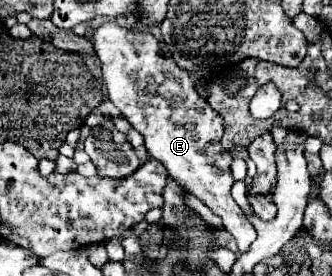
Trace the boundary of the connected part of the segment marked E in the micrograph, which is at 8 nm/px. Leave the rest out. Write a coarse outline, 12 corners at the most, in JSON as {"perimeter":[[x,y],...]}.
{"perimeter":[[93,29],[111,103],[169,177],[225,223],[223,117],[151,35]]}

